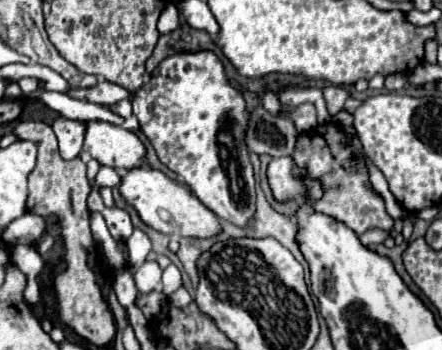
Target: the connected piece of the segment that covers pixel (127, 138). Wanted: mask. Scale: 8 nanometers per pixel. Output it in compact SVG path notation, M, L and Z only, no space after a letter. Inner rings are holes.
M87 121L83 151L107 167L139 167L145 163L145 147L133 131L105 121Z

